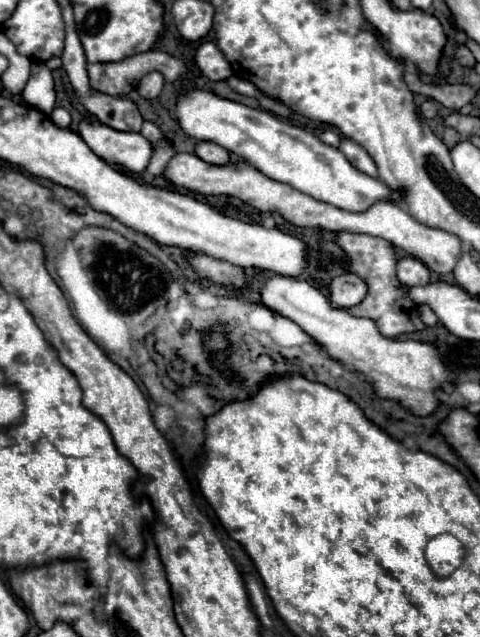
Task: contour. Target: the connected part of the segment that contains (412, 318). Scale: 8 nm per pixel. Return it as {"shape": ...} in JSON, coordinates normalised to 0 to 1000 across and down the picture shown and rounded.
{"shape":[[[706,364],[702,367],[702,383],[706,389],[719,396],[710,418],[723,421],[727,427],[740,427],[752,440],[765,443],[765,465],[756,468],[752,477],[731,480],[731,484],[715,484],[735,496],[760,496],[773,499],[790,521],[806,531],[827,531],[835,524],[852,524],[852,521],[873,521],[885,515],[885,509],[877,505],[873,496],[873,484],[869,477],[852,468],[848,452],[827,440],[827,402],[823,402],[823,389],[785,370],[769,370],[769,367],[735,367],[735,364]]]}

